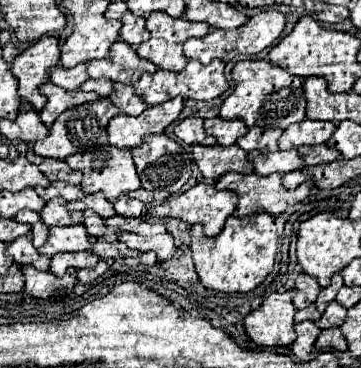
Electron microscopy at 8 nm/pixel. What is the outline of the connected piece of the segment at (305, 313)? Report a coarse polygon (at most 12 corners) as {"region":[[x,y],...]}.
{"region":[[316,305],[296,311],[296,321],[320,319]]}

